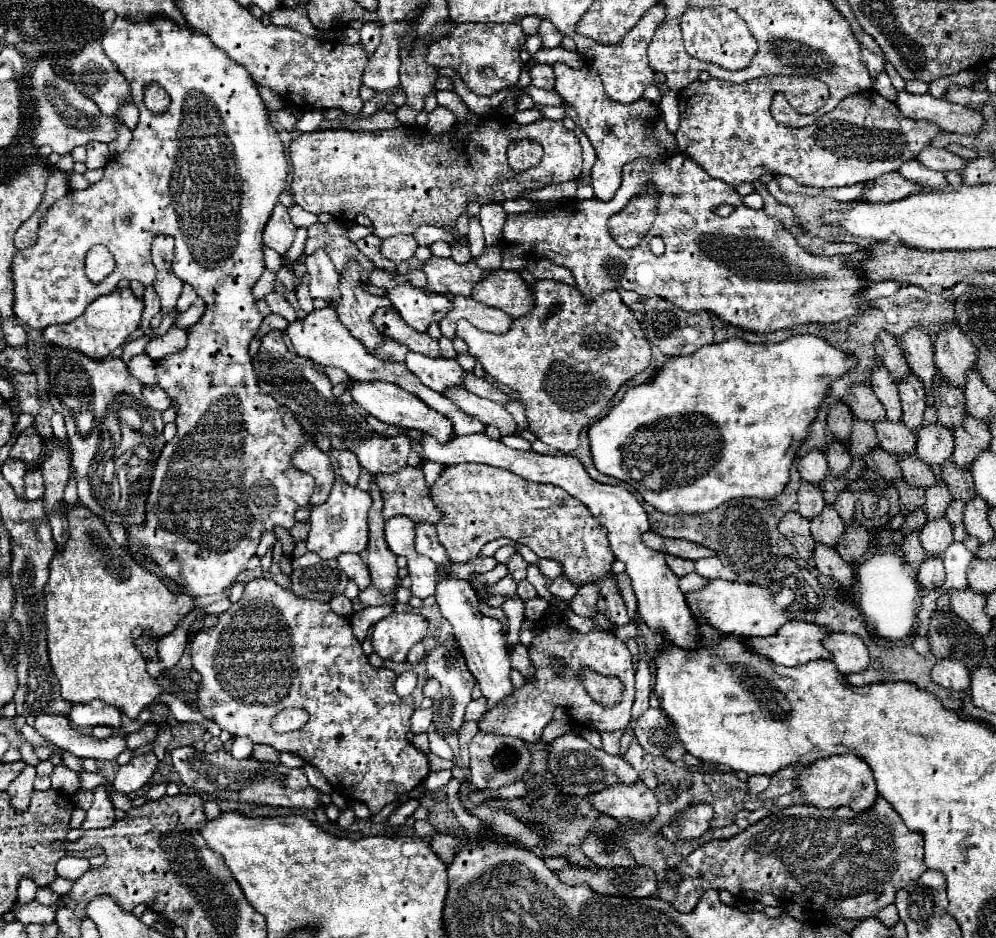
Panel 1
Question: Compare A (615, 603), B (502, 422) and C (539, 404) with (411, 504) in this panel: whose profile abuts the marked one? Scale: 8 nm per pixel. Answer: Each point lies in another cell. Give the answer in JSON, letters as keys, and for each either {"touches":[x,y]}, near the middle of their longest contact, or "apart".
{"A":{"touches":[436,507]},"B":"apart","C":"apart"}

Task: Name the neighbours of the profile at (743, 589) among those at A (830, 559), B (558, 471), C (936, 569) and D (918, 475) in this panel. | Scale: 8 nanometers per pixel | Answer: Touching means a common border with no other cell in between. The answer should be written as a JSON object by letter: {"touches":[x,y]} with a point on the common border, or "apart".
{"A":"apart","B":{"touches":[689,607]},"C":"apart","D":"apart"}

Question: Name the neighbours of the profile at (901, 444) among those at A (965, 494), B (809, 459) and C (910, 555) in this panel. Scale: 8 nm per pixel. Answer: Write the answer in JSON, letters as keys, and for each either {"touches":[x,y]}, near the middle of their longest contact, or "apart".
{"A":"apart","B":"apart","C":"apart"}

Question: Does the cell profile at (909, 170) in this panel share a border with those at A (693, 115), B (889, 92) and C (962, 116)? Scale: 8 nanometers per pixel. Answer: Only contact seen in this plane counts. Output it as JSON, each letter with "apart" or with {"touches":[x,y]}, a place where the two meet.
{"A":{"touches":[904,162]},"B":"apart","C":"apart"}

